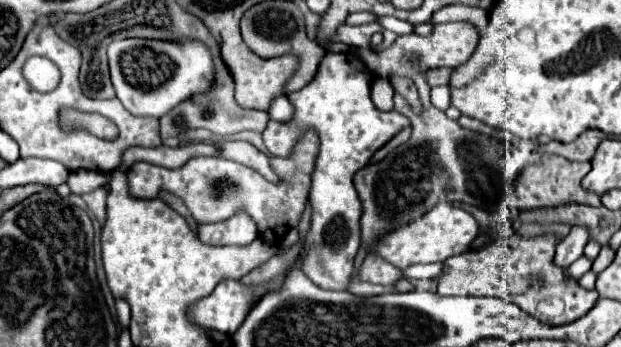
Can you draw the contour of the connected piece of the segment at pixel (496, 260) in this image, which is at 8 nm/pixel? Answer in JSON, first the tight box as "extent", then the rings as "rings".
{"extent":[438,238,598,326],"rings":[[[494,238],[488,246],[480,250],[468,250],[460,256],[452,256],[446,260],[444,274],[438,278],[438,294],[440,296],[496,296],[516,304],[522,312],[528,312],[532,318],[540,320],[548,326],[562,326],[578,320],[586,312],[590,312],[598,300],[596,290],[584,290],[576,284],[576,280],[564,280],[564,270],[552,264],[552,256],[556,250],[556,242],[552,238]]]}

